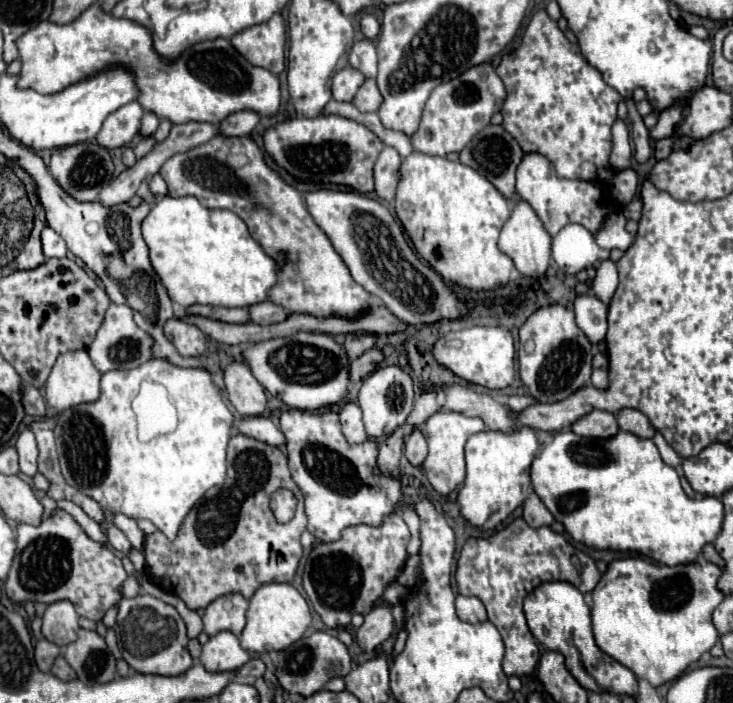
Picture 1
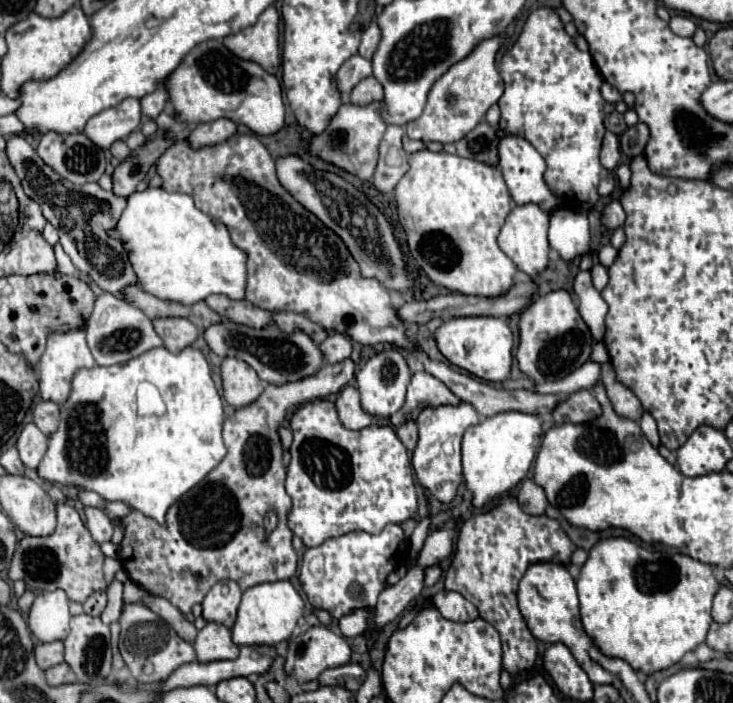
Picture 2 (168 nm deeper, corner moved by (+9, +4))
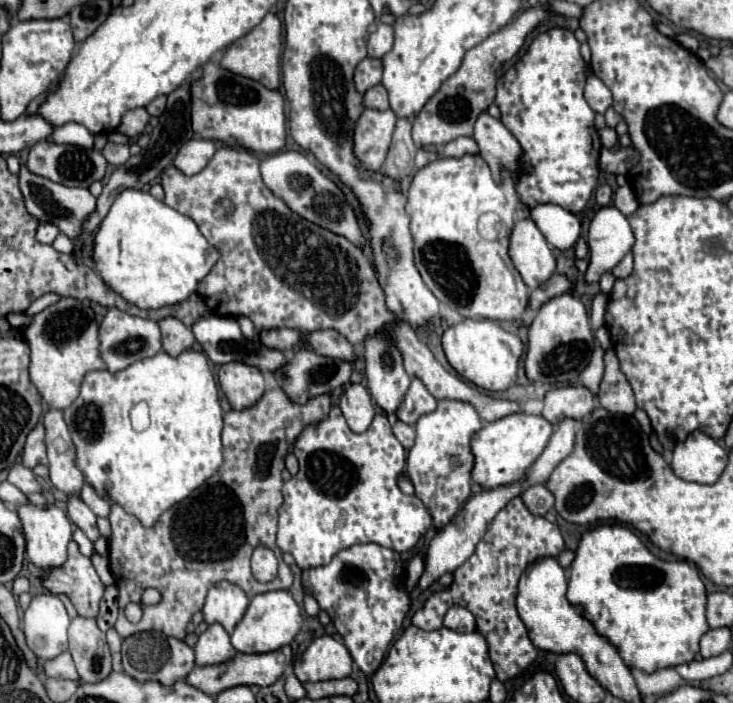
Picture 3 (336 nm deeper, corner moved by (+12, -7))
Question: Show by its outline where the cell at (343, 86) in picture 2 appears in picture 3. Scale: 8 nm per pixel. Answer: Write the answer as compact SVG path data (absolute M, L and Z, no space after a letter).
M366 57L364 61L358 63L354 83L360 93L366 93L370 87L378 85L380 81L382 81L382 61L380 59Z

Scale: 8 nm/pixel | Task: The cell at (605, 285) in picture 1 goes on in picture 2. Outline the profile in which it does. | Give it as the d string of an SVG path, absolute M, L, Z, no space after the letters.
M593 264L593 268L591 268L591 278L593 278L593 286L601 292L601 290L607 286L607 282L609 282L607 268L605 268L603 264Z

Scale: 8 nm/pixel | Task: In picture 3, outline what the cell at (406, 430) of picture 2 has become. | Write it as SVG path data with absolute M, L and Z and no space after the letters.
M396 421L392 425L392 431L396 435L396 439L402 443L402 447L408 451L412 445L414 445L414 439L416 439L416 429L412 425L406 425L402 421Z

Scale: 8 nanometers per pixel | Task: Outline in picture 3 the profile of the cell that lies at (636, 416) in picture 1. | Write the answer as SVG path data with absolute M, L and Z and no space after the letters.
M614 349L606 351L604 363L606 363L606 371L600 383L600 391L598 391L598 399L602 397L602 407L612 413L632 415L636 411L634 393L626 375L620 371L620 363Z

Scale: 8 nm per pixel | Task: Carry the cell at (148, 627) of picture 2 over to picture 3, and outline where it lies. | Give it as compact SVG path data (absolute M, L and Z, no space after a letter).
M144 631L124 639L122 663L124 663L124 671L134 679L140 681L156 679L164 685L172 685L180 679L186 679L186 675L194 669L194 649L176 637L168 637L158 631Z

